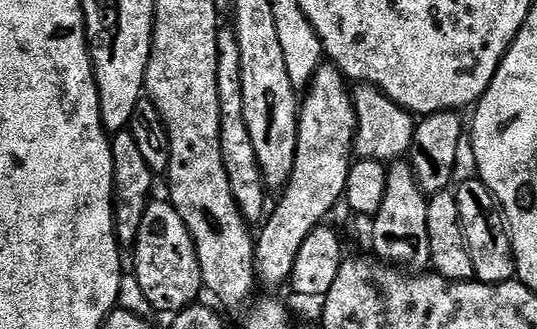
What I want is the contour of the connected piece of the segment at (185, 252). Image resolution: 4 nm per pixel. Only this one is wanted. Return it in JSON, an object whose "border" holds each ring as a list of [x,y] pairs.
{"border":[[[150,200],[147,213],[143,213],[143,226],[139,229],[139,237],[133,253],[133,267],[137,270],[134,271],[135,278],[139,281],[139,289],[143,289],[143,297],[150,308],[154,307],[157,311],[176,313],[183,310],[184,307],[190,307],[192,303],[198,302],[202,298],[203,273],[199,269],[195,241],[183,221],[183,217],[179,217],[179,213],[169,200]]]}

